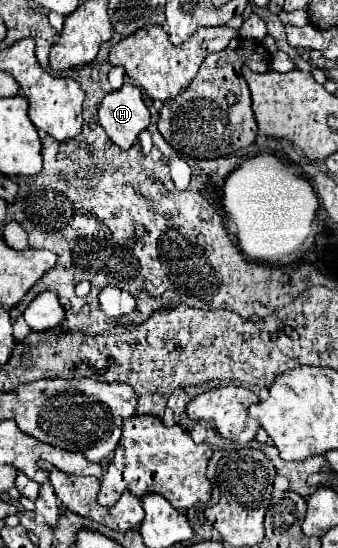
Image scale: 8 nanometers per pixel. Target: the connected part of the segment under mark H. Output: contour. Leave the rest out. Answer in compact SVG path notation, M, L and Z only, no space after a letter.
M125 82L119 90L109 92L99 104L99 124L121 150L129 150L149 122L149 110L135 84Z

